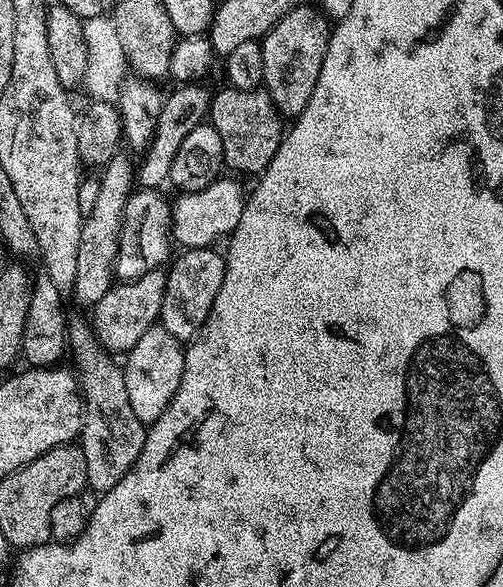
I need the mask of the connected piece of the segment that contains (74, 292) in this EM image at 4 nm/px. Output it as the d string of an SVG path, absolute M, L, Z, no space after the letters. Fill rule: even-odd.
M125 154L112 156L108 164L104 165L103 172L105 174L101 174L99 178L101 186L99 198L95 201L95 210L91 210L91 214L81 221L79 259L75 266L75 280L71 289L71 296L86 306L97 304L99 298L103 298L103 294L107 294L107 290L115 283L113 263L117 257L121 215L125 203L135 190L135 164L134 161L129 161Z

